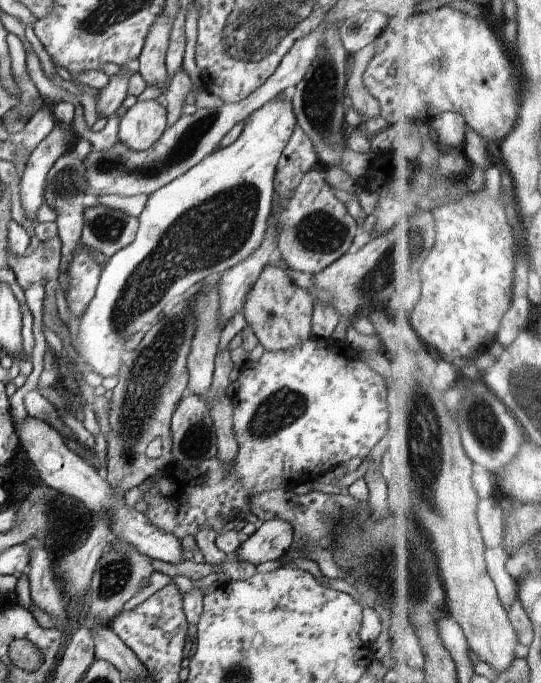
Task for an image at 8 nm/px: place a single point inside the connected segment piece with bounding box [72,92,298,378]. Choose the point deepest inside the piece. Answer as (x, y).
(212, 217)

